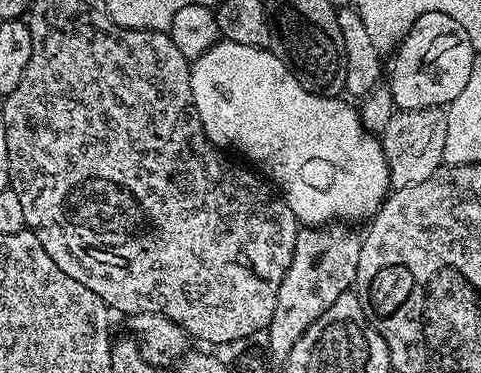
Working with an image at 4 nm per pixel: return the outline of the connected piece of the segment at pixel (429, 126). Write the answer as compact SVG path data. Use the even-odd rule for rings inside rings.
M423 107L422 110L394 111L390 122L379 134L381 148L387 158L390 185L394 189L406 188L426 181L444 163L444 150L451 123L444 107Z

